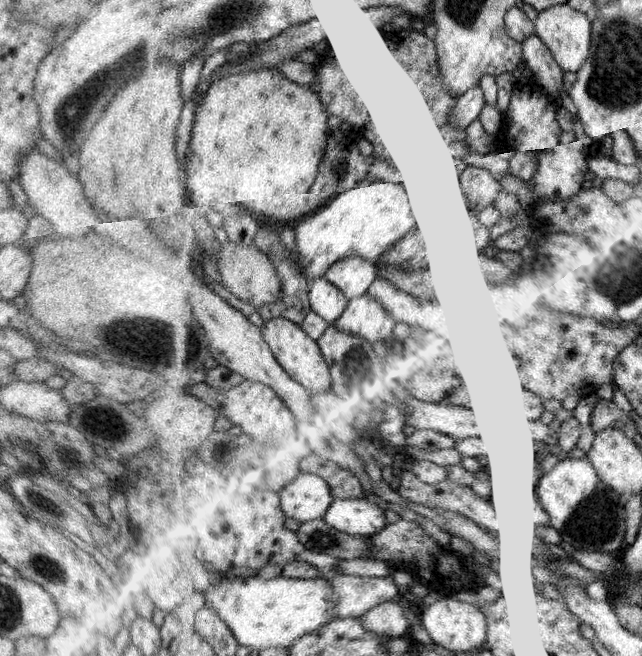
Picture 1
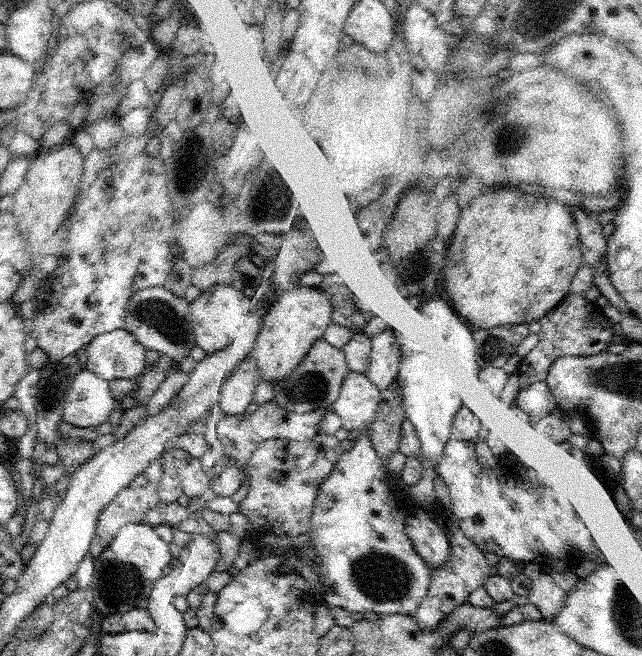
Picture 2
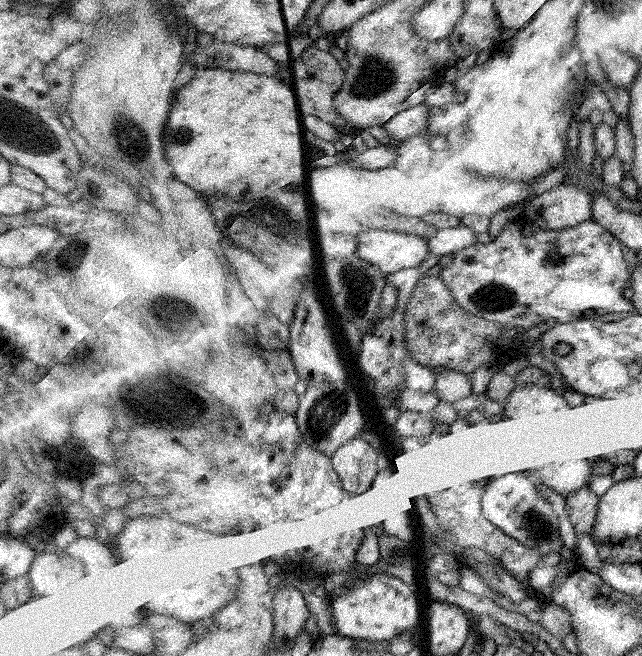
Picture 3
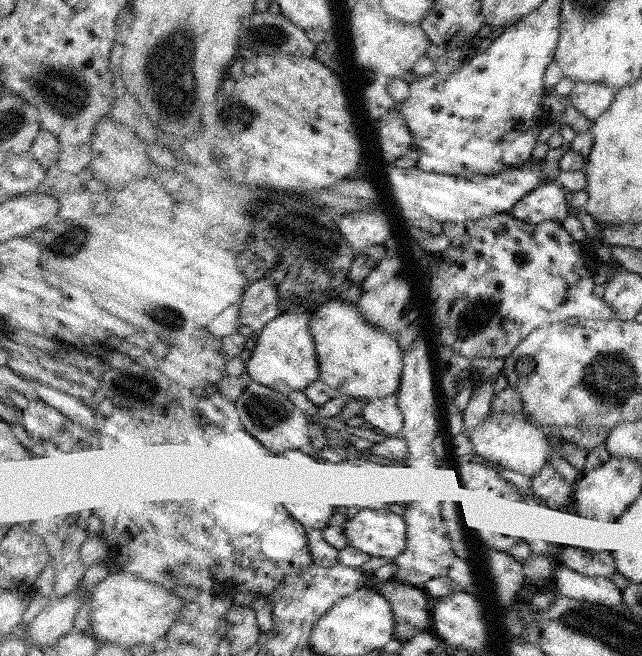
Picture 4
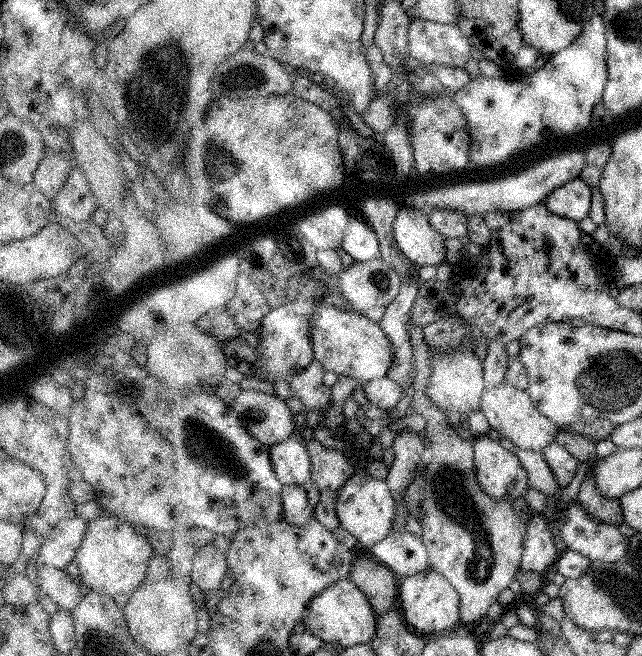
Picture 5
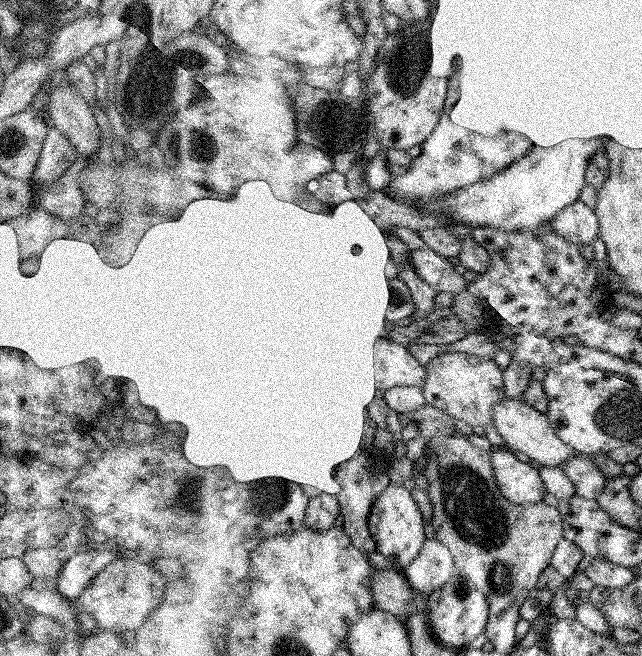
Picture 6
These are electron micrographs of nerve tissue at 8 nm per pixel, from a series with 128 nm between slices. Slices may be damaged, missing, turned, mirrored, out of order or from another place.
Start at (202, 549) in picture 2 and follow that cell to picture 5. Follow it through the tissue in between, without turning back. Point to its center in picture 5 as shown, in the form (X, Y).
(514, 415)

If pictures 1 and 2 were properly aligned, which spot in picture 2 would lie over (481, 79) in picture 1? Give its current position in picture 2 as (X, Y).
(577, 416)

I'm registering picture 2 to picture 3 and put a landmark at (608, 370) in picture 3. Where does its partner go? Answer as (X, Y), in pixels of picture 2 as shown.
(248, 612)

